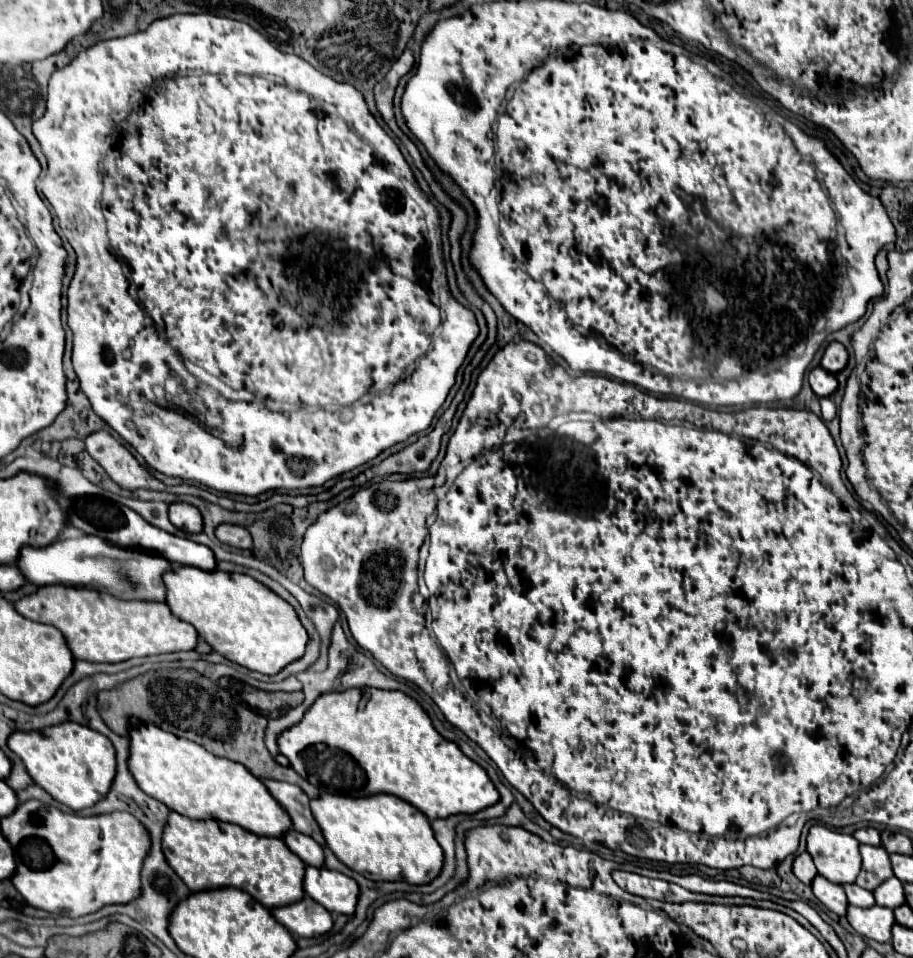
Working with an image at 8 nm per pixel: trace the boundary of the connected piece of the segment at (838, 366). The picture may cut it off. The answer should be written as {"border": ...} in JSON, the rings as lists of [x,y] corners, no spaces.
{"border":[[[831,342],[823,354],[823,360],[821,360],[821,366],[831,372],[831,374],[837,374],[841,372],[845,366],[847,366],[847,360],[849,360],[849,354],[845,350],[843,344],[839,342]]]}

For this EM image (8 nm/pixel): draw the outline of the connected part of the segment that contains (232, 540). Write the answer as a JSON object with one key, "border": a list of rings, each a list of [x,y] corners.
{"border":[[[219,524],[215,528],[215,536],[233,548],[251,548],[251,534],[247,528],[237,526],[237,524]]]}

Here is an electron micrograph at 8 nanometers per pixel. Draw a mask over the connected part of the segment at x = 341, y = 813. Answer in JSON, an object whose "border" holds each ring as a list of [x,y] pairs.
{"border":[[[321,794],[317,800],[311,800],[311,810],[333,854],[369,880],[427,884],[437,878],[443,868],[443,848],[433,836],[429,818],[397,796],[377,794],[369,798],[349,798]]]}

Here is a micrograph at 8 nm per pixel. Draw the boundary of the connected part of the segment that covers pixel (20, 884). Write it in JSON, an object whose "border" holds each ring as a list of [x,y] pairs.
{"border":[[[29,800],[19,804],[13,816],[1,818],[1,830],[11,842],[17,860],[17,872],[11,882],[27,900],[27,904],[35,908],[77,918],[93,914],[109,904],[129,904],[141,894],[141,868],[151,852],[151,836],[149,830],[129,812],[111,812],[83,818],[61,812],[59,808],[47,806],[39,800]]]}

